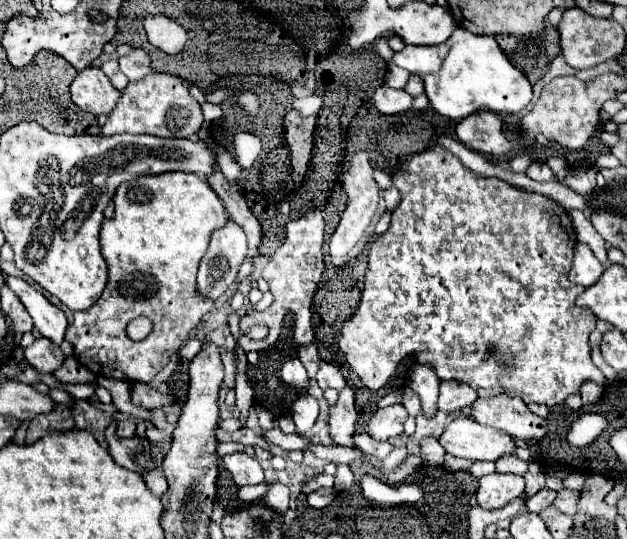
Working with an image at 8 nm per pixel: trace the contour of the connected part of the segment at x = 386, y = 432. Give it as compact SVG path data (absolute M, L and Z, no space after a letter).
M391 405L379 409L369 421L369 433L373 439L391 439L403 433L403 423L407 419L407 411L403 405Z

